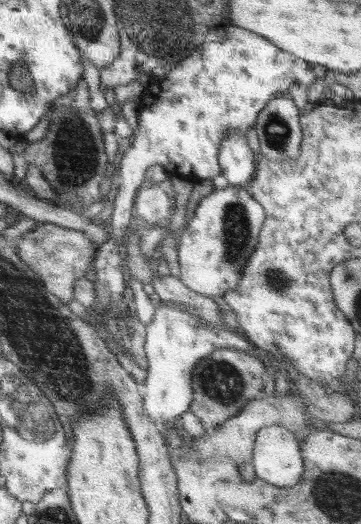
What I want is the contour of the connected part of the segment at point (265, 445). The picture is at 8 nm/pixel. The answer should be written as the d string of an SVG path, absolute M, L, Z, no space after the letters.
M284 425L260 429L253 445L251 463L256 476L276 487L292 487L304 473L301 447L295 434Z

